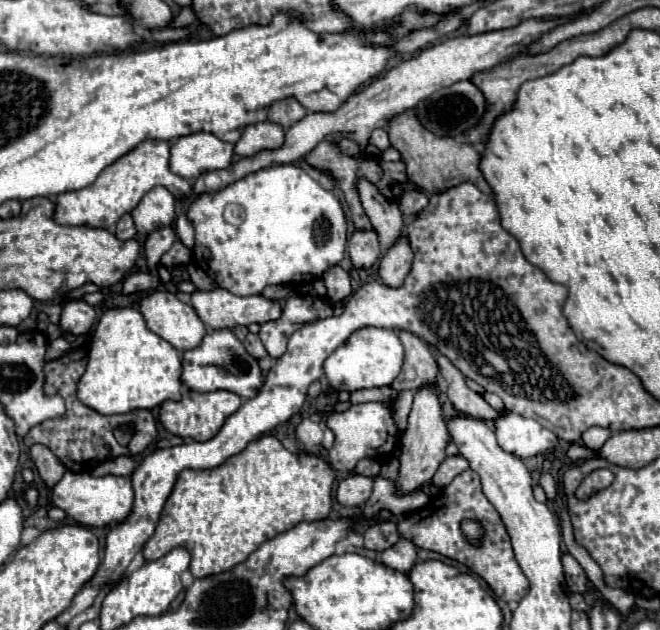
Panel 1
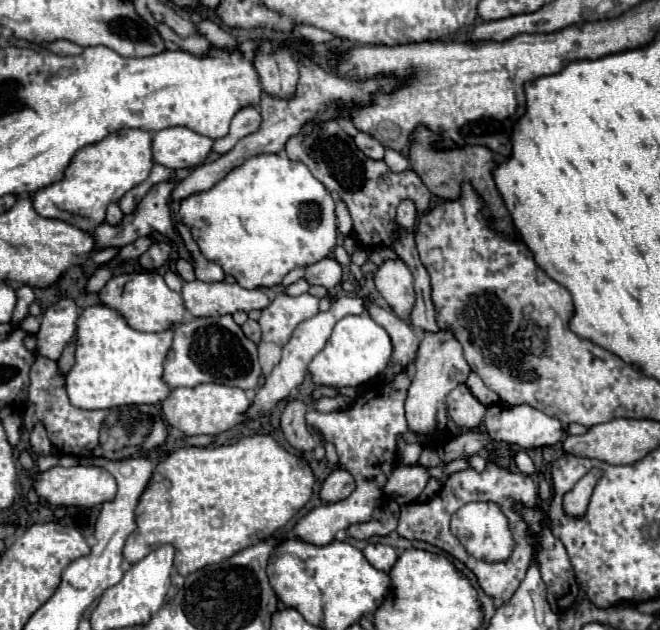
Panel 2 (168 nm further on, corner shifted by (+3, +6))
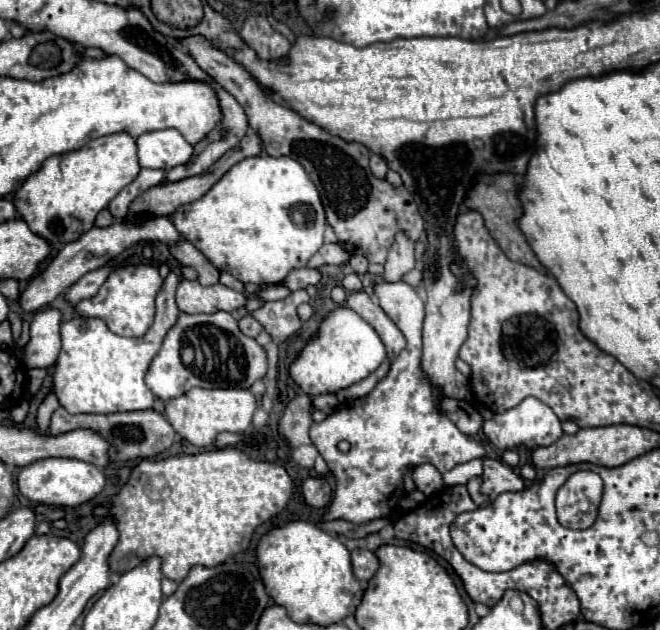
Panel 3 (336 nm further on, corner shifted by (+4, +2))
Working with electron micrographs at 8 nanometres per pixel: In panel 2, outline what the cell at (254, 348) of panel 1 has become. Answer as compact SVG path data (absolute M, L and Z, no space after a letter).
M246 320L246 324L242 326L242 330L244 330L244 334L252 340L252 342L260 342L260 326L258 326L258 322L256 320Z

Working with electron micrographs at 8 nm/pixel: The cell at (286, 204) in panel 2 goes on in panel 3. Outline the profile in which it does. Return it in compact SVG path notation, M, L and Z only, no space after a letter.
M263 154L237 162L201 200L181 206L173 216L173 224L211 260L219 272L229 272L243 284L251 282L255 286L263 286L279 284L291 270L307 266L309 258L323 246L327 216L315 184L297 160Z

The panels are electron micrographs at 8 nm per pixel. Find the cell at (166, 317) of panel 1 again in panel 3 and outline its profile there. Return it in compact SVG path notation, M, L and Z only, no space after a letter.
M151 264L121 266L111 272L109 280L101 286L101 292L89 300L81 300L75 310L81 316L97 316L105 320L111 332L119 336L145 336L155 318L155 296L163 286L163 278Z

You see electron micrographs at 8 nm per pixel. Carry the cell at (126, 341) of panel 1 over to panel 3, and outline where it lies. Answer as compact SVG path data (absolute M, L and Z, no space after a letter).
M171 272L165 278L161 292L157 294L155 324L141 338L123 338L113 334L101 318L77 316L61 324L63 348L57 358L53 372L53 390L61 406L69 414L111 414L129 410L149 410L153 408L155 394L145 384L145 374L151 360L159 352L167 332L175 326L179 308L175 304L175 288L179 278Z

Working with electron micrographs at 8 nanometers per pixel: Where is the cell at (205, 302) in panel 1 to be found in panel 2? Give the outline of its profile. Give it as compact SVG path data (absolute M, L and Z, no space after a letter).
M202 280L184 282L182 298L190 316L224 316L238 310L264 310L270 304L260 288L246 290L240 284L206 284Z

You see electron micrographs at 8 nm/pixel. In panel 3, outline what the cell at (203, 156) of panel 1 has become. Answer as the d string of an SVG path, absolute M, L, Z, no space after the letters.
M175 128L141 134L137 148L141 168L169 170L187 164L193 156L193 146Z

